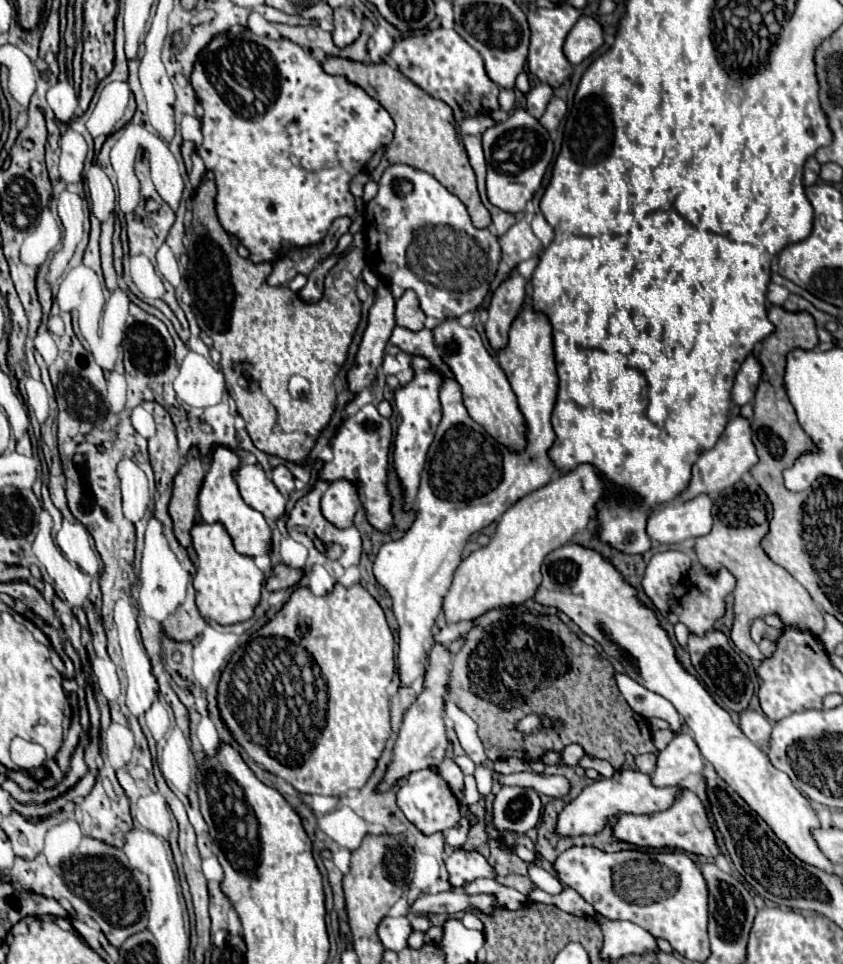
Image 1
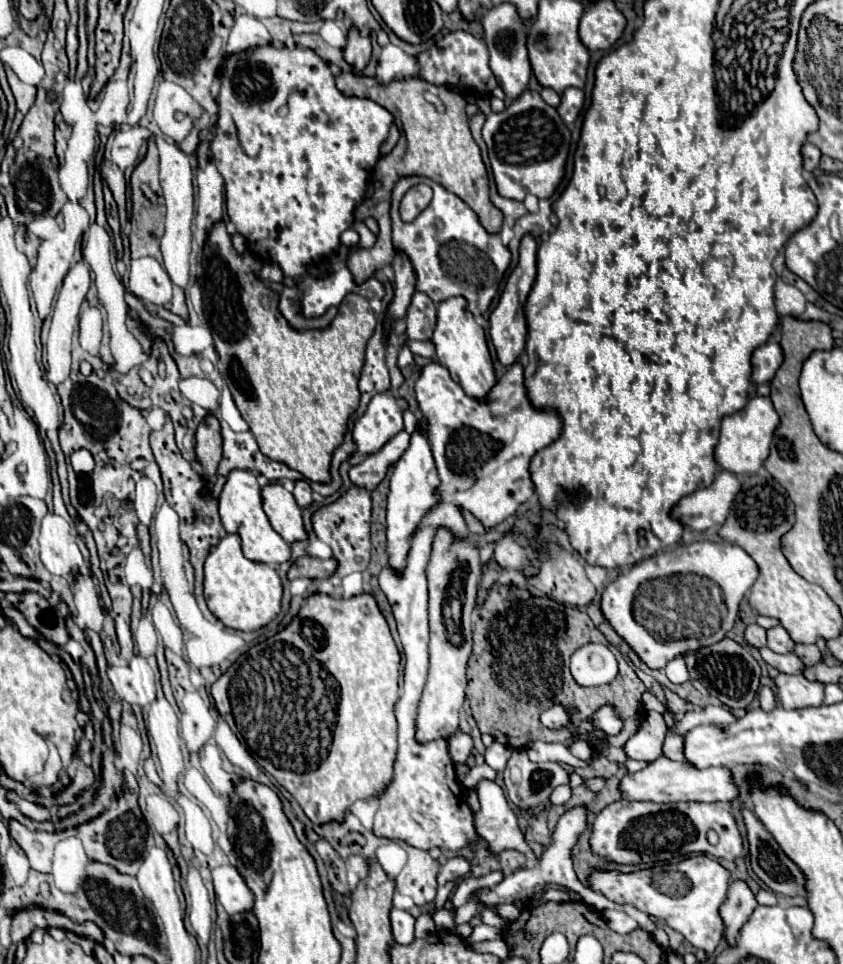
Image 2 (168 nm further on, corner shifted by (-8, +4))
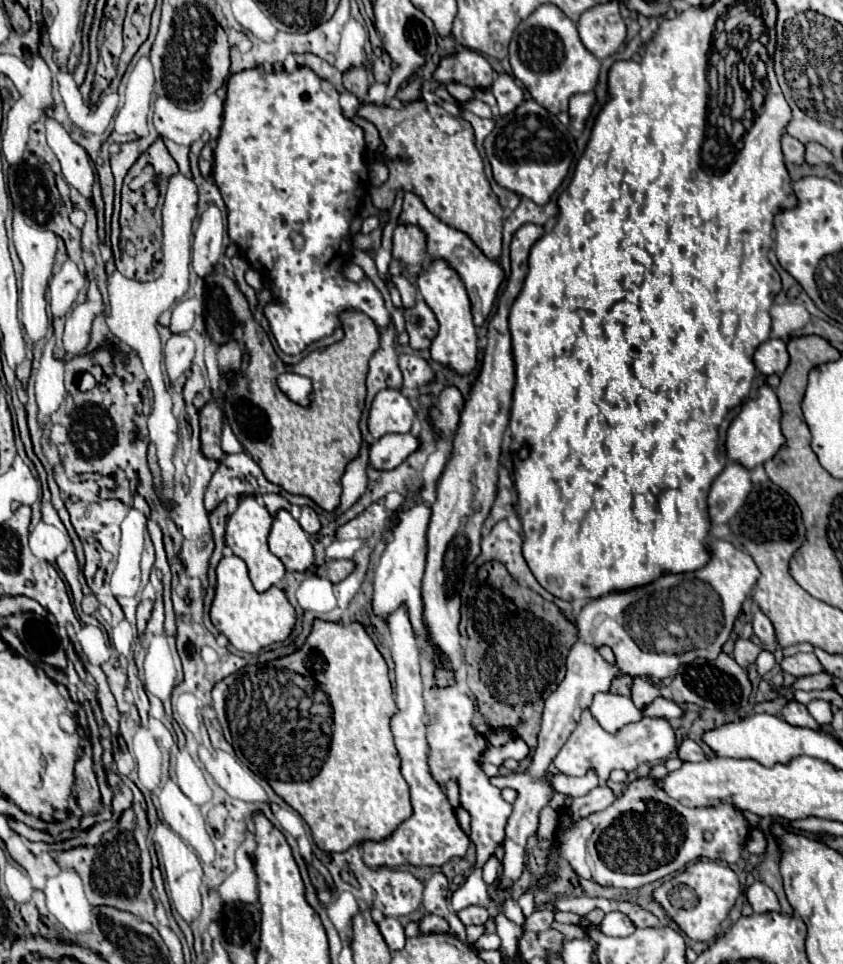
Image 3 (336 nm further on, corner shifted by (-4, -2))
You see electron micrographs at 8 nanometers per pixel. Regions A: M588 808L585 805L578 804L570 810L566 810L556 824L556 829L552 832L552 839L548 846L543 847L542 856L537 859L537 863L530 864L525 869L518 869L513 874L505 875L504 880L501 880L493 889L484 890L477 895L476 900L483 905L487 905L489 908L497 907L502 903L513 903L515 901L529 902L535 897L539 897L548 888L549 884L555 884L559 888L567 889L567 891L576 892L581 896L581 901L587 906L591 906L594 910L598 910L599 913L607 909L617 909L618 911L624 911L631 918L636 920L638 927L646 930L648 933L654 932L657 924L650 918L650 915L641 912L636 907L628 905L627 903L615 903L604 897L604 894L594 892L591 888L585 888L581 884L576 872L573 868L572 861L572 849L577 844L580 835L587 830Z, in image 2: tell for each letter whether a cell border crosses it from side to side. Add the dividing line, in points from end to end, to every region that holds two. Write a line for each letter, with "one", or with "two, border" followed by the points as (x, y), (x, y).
A: one

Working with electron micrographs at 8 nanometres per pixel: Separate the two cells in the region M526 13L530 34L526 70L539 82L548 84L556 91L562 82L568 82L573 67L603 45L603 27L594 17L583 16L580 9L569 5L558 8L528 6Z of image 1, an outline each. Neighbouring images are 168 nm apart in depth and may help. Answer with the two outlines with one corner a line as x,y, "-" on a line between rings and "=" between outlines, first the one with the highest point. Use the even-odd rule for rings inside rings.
564,5
558,8
526,8
527,21
529,24
529,54
527,55
526,70
536,77
541,83
548,84
555,91
562,82
566,84
573,73
571,62
564,55
563,45
566,36
581,17
581,10
572,6
=
581,15
577,20
563,45
564,55
572,67
581,64
603,45
602,29
602,25
594,17

